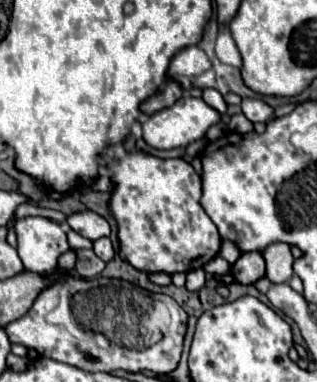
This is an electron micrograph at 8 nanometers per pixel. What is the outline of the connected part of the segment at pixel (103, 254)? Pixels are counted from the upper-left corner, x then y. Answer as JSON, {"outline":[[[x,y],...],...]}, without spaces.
{"outline":[[[100,237],[98,241],[92,241],[92,249],[94,249],[94,253],[102,261],[110,261],[114,257],[114,247],[112,247],[112,243],[110,243],[108,237]]]}

